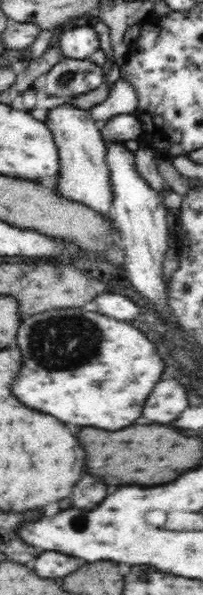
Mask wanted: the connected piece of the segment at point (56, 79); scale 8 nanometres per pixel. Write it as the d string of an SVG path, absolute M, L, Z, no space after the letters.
M63 58L45 74L45 94L70 99L99 88L105 80L103 69L93 61Z

